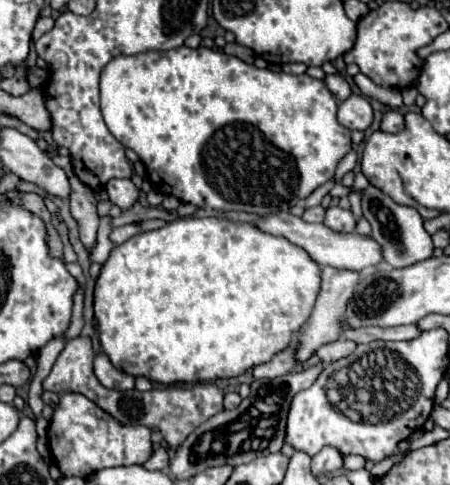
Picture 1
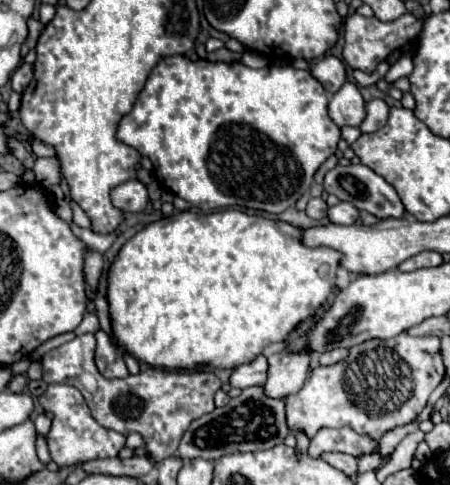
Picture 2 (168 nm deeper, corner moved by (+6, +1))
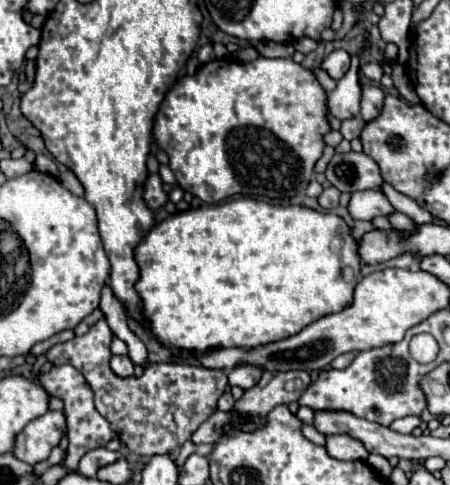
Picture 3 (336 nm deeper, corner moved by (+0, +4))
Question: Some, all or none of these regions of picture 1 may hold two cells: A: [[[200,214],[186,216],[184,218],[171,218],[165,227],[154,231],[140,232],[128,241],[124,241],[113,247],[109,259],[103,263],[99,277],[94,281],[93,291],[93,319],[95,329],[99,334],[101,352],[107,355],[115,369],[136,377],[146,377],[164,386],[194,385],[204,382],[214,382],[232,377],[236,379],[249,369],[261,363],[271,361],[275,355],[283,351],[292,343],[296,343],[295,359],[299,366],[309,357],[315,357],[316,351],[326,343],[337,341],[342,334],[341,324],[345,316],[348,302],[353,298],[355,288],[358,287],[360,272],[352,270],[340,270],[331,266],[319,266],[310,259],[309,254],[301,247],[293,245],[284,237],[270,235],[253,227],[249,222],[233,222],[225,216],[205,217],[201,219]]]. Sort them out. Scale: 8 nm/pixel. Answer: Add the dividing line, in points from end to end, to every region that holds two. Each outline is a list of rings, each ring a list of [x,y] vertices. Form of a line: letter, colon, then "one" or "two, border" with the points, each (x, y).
A: two, border (320, 266), (320, 287), (316, 294), (313, 308), (306, 321), (294, 336), (294, 342)

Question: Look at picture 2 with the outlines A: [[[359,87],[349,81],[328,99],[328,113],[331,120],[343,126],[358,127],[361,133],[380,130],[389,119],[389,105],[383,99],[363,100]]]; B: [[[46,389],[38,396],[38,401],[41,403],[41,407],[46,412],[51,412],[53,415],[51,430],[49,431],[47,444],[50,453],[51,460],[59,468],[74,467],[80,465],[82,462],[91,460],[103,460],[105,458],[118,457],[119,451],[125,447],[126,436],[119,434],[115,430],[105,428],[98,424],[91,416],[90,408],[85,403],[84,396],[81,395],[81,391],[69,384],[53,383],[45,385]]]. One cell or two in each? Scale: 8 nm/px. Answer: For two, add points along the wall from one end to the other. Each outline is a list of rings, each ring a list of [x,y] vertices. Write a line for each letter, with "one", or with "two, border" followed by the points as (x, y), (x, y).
A: two, border (366, 102), (364, 104), (365, 114), (358, 126)
B: one

